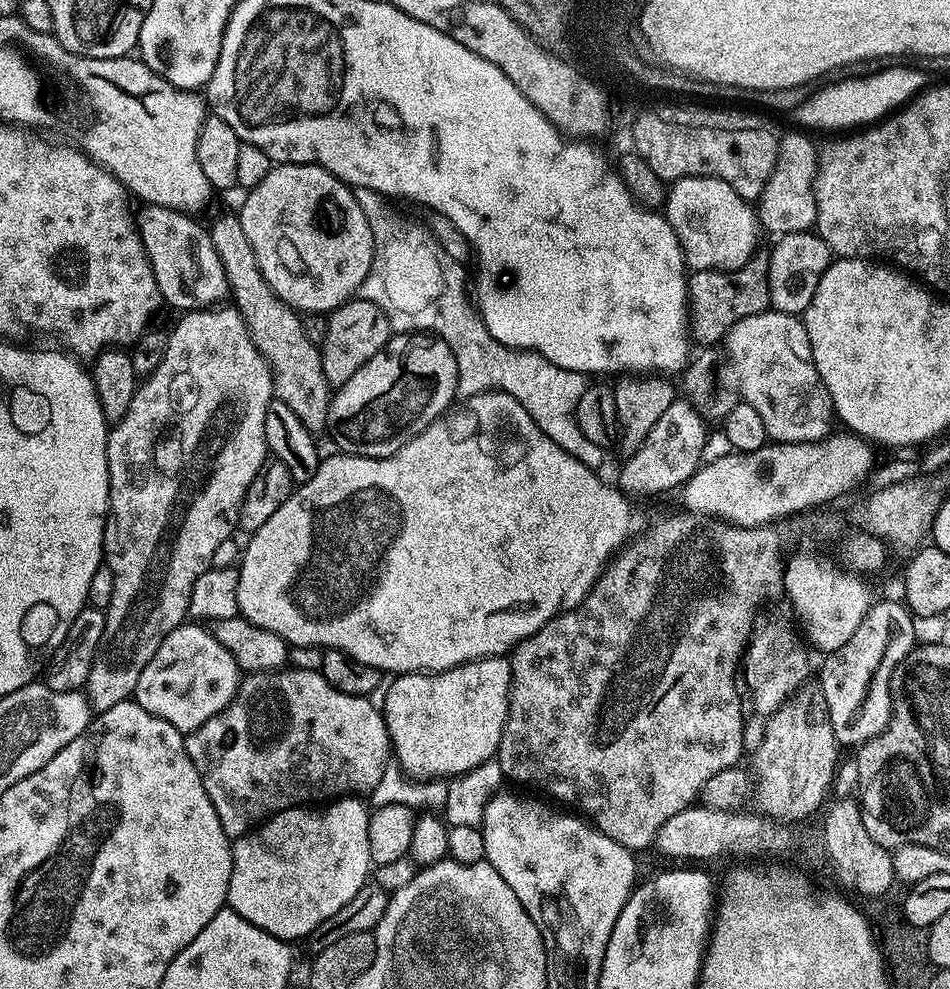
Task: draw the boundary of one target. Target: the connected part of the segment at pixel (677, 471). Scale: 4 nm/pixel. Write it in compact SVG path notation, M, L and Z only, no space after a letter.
M678 398L654 422L654 430L635 449L636 452L624 464L618 487L629 497L656 496L668 492L679 484L687 485L702 466L704 447L708 444L708 428L703 416L694 410L690 401Z

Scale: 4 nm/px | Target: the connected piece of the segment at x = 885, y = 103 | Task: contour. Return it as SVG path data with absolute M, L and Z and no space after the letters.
M892 66L866 76L846 78L811 91L808 97L791 111L790 118L799 127L824 128L826 130L850 130L877 123L892 111L903 107L920 91L923 91L930 80L925 70L915 66Z

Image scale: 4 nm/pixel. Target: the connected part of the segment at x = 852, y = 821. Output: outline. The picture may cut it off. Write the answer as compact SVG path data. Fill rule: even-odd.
M836 800L832 805L827 805L828 813L824 816L824 826L822 832L826 836L826 843L829 850L831 863L836 866L836 872L840 875L840 880L848 888L853 888L856 892L861 892L865 898L878 896L890 889L893 881L896 880L894 874L894 862L892 852L884 849L879 844L877 837L862 822L859 803L852 800Z

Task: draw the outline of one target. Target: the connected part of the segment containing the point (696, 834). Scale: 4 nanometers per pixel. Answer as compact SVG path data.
M703 806L678 810L678 814L674 814L674 818L666 818L666 826L658 830L655 851L676 860L672 862L692 862L688 860L712 860L723 852L733 852L736 856L760 856L783 842L785 829L778 826L777 821L753 811L747 812L723 812Z

